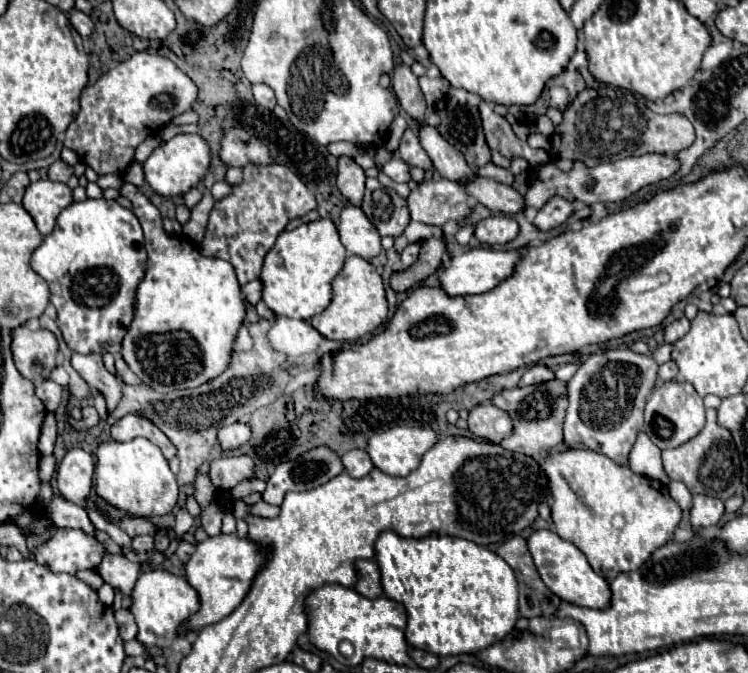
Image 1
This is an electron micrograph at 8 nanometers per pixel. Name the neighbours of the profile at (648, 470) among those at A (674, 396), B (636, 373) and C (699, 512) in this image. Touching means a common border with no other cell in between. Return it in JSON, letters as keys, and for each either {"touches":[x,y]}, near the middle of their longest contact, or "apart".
{"A":{"touches":[651,440]},"B":{"touches":[632,445]},"C":"apart"}

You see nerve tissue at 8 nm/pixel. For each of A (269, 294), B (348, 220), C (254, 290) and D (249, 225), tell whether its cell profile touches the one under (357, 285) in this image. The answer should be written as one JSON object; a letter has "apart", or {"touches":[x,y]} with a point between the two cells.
{"A":{"touches":[331,289]},"B":{"touches":[360,256]},"C":"apart","D":"apart"}

